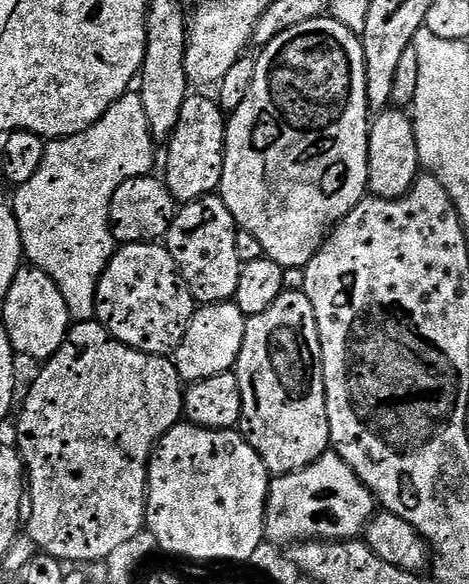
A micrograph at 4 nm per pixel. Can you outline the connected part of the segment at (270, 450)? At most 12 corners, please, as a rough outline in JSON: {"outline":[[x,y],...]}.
{"outline":[[315,307],[246,320],[240,432],[270,474],[330,448]]}

